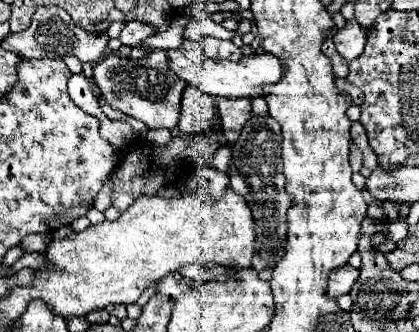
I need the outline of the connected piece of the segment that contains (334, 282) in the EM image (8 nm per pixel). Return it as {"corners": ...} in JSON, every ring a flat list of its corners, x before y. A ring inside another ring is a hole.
{"corners":[[343,265,335,271,329,273,329,283,327,283,327,295,331,297,339,297,339,295,345,295,351,291,353,283,357,281,359,277,359,269,353,269,349,265]]}

